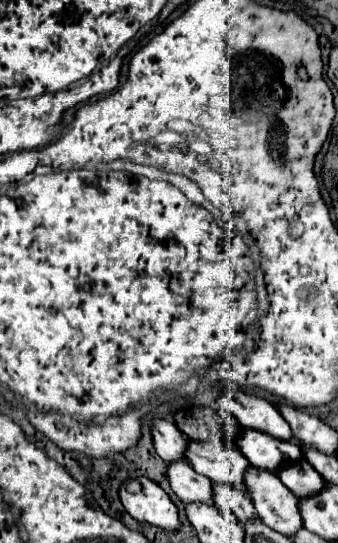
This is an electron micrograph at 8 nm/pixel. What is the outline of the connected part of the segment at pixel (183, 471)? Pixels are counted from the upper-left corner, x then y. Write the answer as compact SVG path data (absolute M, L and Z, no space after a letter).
M174 460L168 462L168 482L172 492L182 502L208 502L212 504L212 482L206 476L200 476L188 462Z

